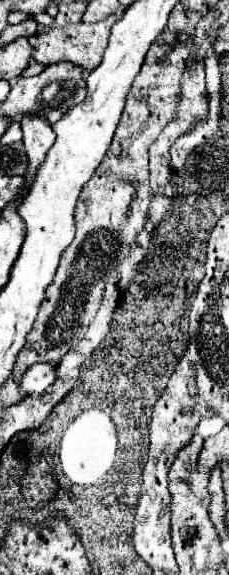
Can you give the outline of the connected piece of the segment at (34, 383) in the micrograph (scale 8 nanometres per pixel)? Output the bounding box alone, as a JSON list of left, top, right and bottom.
[21,363,57,395]

